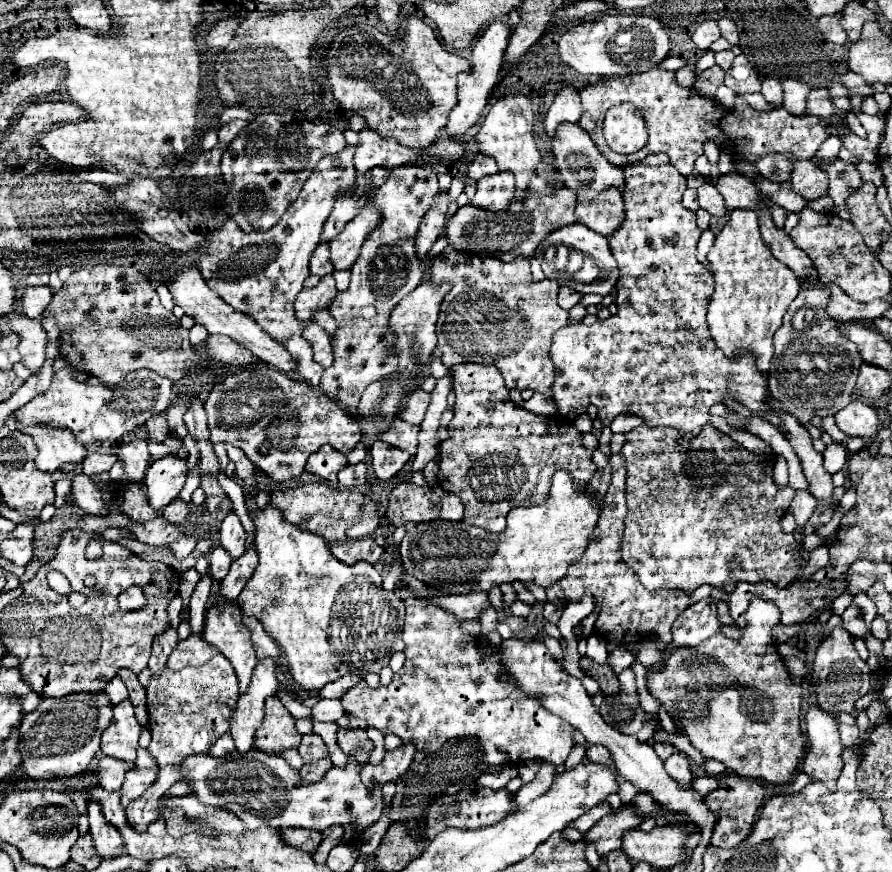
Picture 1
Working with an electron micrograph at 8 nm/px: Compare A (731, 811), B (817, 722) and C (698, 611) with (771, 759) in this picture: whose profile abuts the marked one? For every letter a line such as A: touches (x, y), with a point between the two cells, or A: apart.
A: touches (748, 776)
B: touches (805, 741)
C: touches (712, 636)

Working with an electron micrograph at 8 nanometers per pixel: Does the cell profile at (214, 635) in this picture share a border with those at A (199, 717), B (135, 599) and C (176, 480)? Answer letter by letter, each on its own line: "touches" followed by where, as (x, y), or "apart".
A: touches (233, 670)
B: apart
C: apart

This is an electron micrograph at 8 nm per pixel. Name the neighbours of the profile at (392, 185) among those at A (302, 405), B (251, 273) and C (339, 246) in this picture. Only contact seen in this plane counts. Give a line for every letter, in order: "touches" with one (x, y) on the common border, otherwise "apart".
A: touches (325, 392)
B: touches (321, 377)
C: touches (368, 232)

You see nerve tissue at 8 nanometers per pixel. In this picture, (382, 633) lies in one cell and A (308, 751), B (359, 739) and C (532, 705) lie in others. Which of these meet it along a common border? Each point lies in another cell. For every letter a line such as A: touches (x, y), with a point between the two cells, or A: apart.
A: apart
B: apart
C: touches (403, 624)

